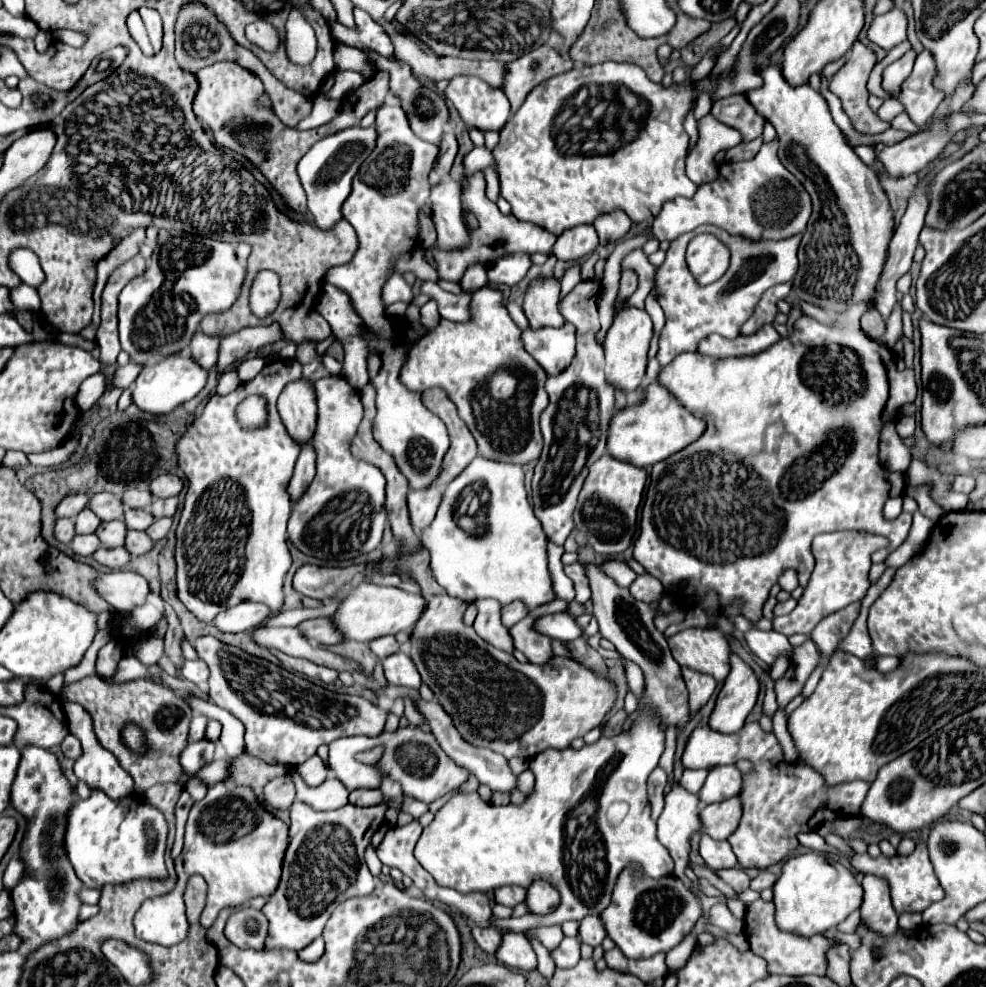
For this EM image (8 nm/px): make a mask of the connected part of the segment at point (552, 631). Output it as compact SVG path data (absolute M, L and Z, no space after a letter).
M556 613L556 615L538 617L534 623L534 631L540 631L540 635L558 639L562 643L578 639L582 635L582 631L578 629L578 625L570 613Z

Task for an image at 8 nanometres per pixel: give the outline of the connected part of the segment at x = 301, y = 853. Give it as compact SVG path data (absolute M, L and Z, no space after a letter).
M388 799L372 807L356 807L346 805L336 811L314 811L310 805L294 801L290 807L290 845L284 857L284 871L278 889L270 895L268 903L262 907L262 913L270 921L266 949L288 947L292 951L300 951L310 945L316 937L322 935L322 929L336 907L336 901L344 901L356 895L370 895L374 891L374 877L370 875L364 863L364 851L370 845L372 835L384 823L384 813L388 809Z

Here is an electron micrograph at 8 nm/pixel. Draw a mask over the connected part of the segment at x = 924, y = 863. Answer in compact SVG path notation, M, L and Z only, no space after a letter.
M918 843L914 853L912 855L894 855L894 857L876 857L872 859L868 853L864 855L854 855L850 859L852 867L858 871L858 873L864 873L864 875L878 875L882 879L888 881L888 887L890 887L890 897L892 897L892 905L896 909L896 913L904 913L904 911L910 911L910 913L920 913L924 911L926 907L930 907L930 903L934 901L940 901L944 897L944 891L934 875L934 869L932 869L932 863L928 859L928 849L926 849L926 843Z

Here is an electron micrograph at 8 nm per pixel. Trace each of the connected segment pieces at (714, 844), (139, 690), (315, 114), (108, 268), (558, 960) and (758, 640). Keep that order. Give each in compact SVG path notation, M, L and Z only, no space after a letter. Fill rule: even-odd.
M702 835L702 839L700 839L700 855L702 855L706 867L710 867L712 871L730 869L730 867L738 865L730 843L728 841L714 841L708 835Z
M94 674L85 679L80 679L76 683L70 683L62 689L62 695L68 701L80 703L94 721L94 731L100 741L100 745L116 755L120 765L132 775L134 779L134 791L142 795L146 789L158 783L174 783L178 781L182 767L178 763L178 753L184 749L188 743L188 725L192 719L192 709L174 693L166 693L164 687L146 681L146 679L136 679L136 681L126 681L126 683L112 683ZM134 721L136 725L144 727L146 737L150 737L150 753L148 755L134 755L126 751L120 743L120 729L124 727L122 723Z
M324 95L314 99L314 109L312 113L302 119L294 129L296 131L306 131L306 129L316 129L328 121L332 121L336 115L340 113L340 101L334 101L334 99L326 99Z
M134 229L132 233L128 233L128 237L123 239L120 245L117 245L110 253L98 261L98 267L96 267L96 285L94 285L94 319L92 323L80 333L82 337L86 339L94 339L96 335L96 329L98 329L98 323L100 323L100 293L104 289L104 283L108 279L108 275L112 273L112 269L128 259L132 259L136 253L138 253L138 245L144 241L144 231L146 229Z
M564 937L562 943L550 951L550 957L554 959L556 967L574 967L580 961L580 941L576 937Z
M750 629L744 633L744 639L746 639L746 645L750 647L750 651L758 659L762 659L766 665L772 665L778 655L790 657L790 653L792 653L792 645L788 641L784 641L786 637L774 637L774 633Z

